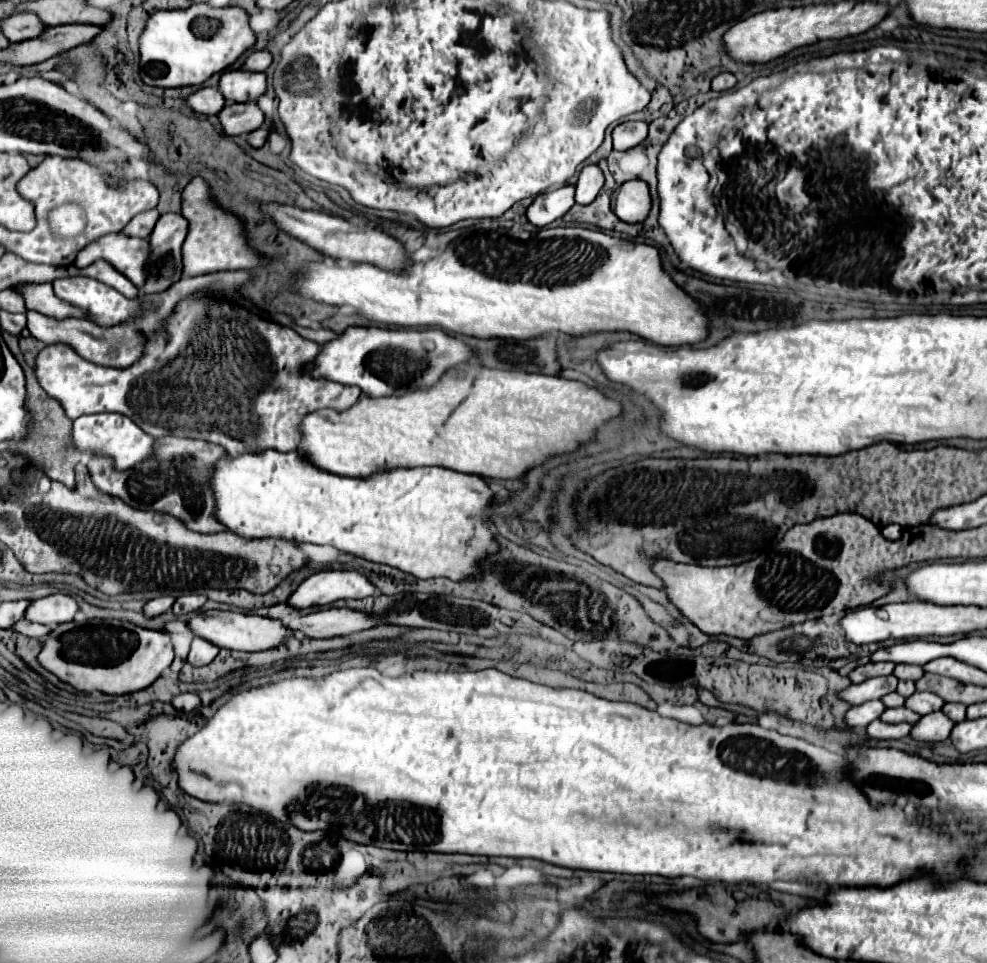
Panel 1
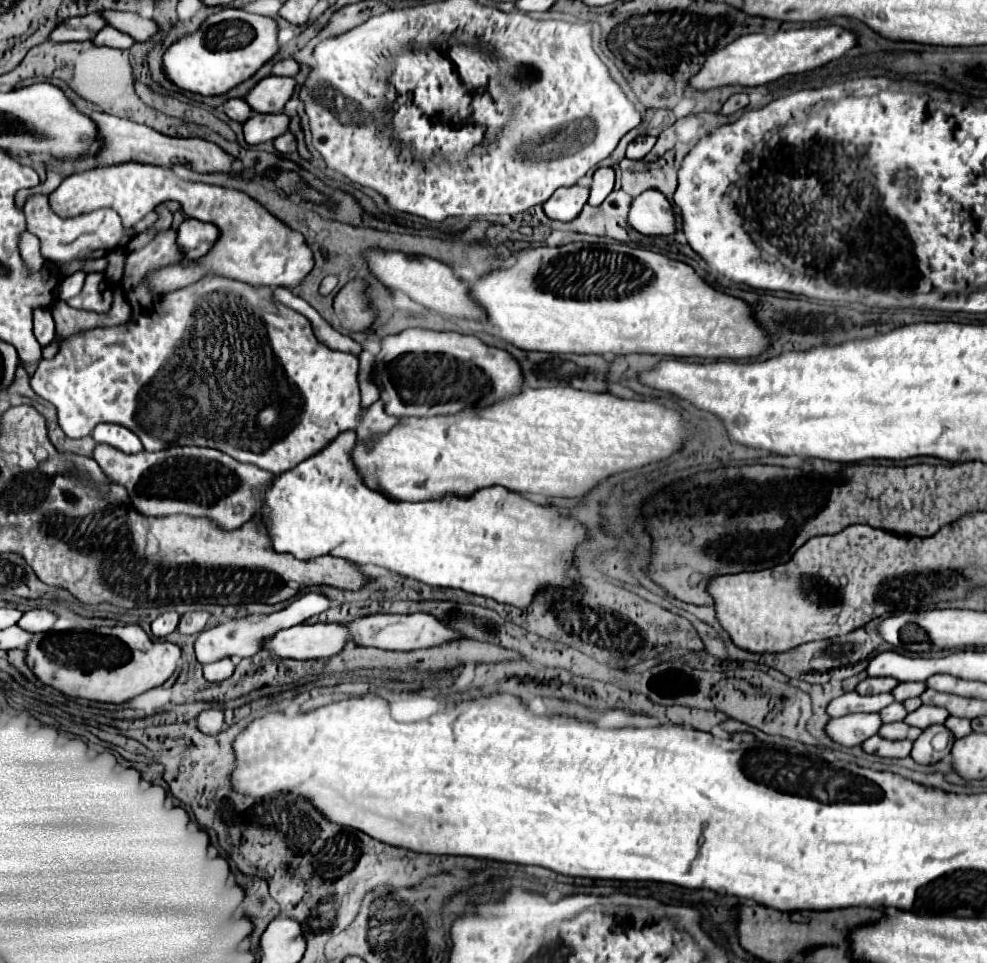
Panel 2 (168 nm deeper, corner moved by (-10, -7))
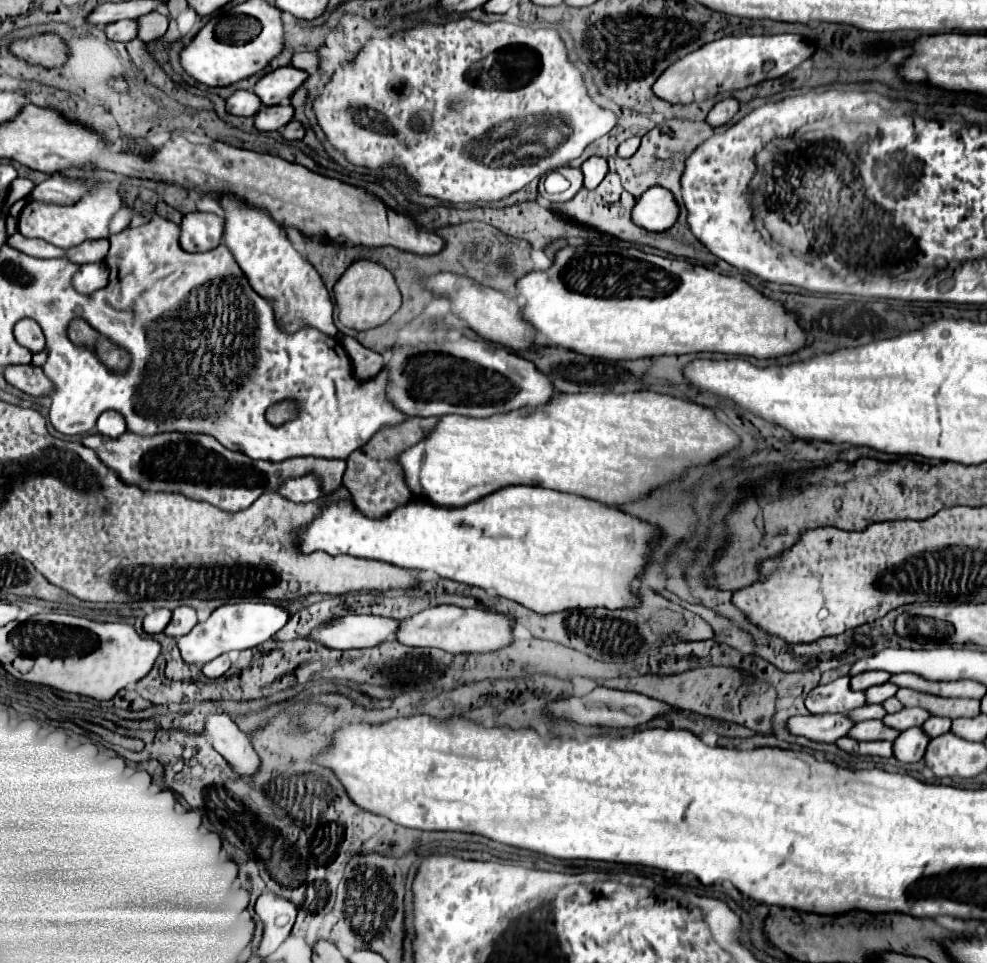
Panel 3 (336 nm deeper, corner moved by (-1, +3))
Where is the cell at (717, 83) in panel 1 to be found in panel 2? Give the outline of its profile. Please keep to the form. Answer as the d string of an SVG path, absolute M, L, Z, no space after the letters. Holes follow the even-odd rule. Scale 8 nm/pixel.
M734 93L734 95L730 95L728 101L724 103L722 113L724 113L724 115L730 115L730 113L734 113L734 111L746 107L746 105L748 105L748 95L746 95L746 93Z

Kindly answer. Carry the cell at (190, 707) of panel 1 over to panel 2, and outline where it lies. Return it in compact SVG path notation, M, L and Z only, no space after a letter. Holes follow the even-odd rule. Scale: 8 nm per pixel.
M208 709L208 711L202 711L198 717L196 717L196 723L198 723L198 729L206 735L216 735L222 731L224 727L224 713L220 709Z

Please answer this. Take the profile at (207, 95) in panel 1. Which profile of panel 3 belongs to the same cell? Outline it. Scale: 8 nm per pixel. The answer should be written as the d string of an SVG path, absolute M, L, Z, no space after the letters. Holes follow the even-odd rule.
M235 91L227 99L227 111L231 115L243 115L243 117L255 117L257 109L261 109L261 99L251 91Z

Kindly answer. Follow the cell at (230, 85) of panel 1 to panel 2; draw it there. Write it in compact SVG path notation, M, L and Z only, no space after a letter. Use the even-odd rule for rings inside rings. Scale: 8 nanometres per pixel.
M266 77L248 91L246 103L256 113L280 111L290 99L294 85L296 81L292 77Z

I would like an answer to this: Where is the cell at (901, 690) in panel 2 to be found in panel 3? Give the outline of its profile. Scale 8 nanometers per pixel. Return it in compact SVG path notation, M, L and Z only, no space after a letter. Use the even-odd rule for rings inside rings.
M883 683L883 685L875 685L871 687L869 691L865 691L865 697L867 697L867 703L883 703L885 699L893 697L897 693L897 685L893 683Z

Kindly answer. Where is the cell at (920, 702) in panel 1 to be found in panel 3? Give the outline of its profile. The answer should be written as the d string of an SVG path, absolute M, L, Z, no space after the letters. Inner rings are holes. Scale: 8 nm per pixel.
M909 707L909 709L901 709L899 713L885 715L883 721L885 721L885 725L889 725L891 729L905 731L905 729L911 729L911 727L921 727L927 717L929 717L929 713L927 713L925 709Z

